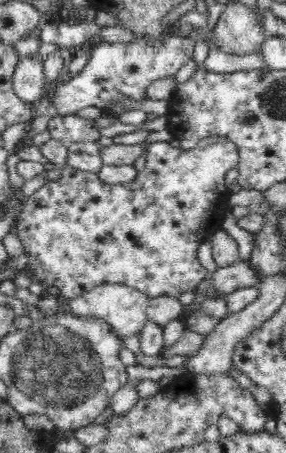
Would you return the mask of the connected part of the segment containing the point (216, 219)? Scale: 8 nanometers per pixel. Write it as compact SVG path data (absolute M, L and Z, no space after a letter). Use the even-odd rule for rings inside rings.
M209 136L201 140L196 148L192 150L183 150L174 142L153 142L146 148L147 163L145 169L140 172L136 180L129 182L127 185L109 185L103 183L98 175L93 172L84 172L67 166L63 170L63 174L56 182L49 181L37 192L33 193L24 204L20 212L16 227L21 239L21 243L28 252L29 260L25 268L34 281L43 284L44 288L52 288L56 294L61 294L65 298L72 299L81 296L89 290L93 290L99 284L126 284L148 297L156 297L163 295L171 295L177 297L188 290L195 290L196 286L208 275L207 269L200 263L198 259L198 251L201 244L211 240L211 236L221 230L221 224L225 220L225 214L229 210L228 195L229 190L225 187L225 178L227 172L238 169L239 148L225 137Z

